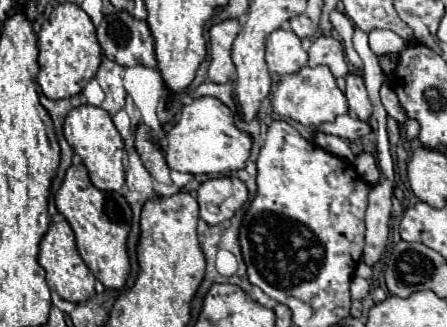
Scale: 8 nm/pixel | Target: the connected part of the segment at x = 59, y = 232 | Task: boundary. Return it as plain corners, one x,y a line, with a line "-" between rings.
68,221
50,225
48,233
42,237
38,261
46,271
48,287
52,291
56,291
62,299
66,299
70,303
86,303
96,295
96,289
94,289
96,279
94,279
92,271
86,267
86,263
82,261
82,257
78,255
78,249
74,243
74,233
72,233
72,227
68,225

